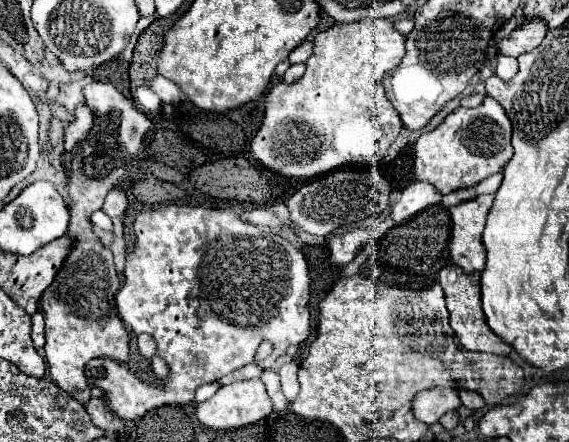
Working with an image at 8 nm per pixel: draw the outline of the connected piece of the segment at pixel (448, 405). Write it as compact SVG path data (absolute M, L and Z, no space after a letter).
M454 388L422 390L422 392L418 392L418 396L414 396L414 402L412 402L414 416L426 424L438 422L442 414L454 412L460 406L462 406L462 402L460 402L458 390L454 390Z

